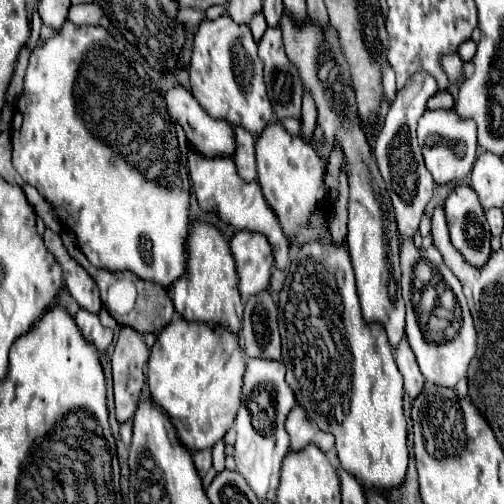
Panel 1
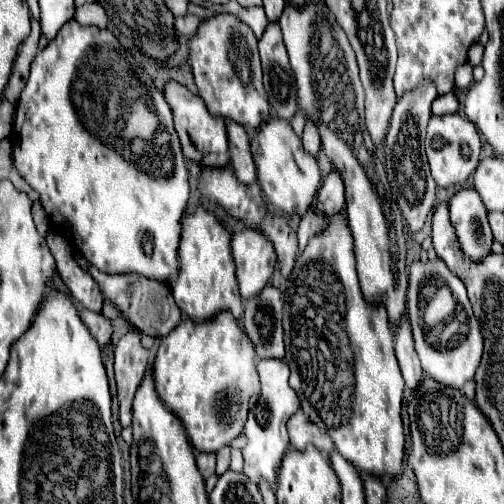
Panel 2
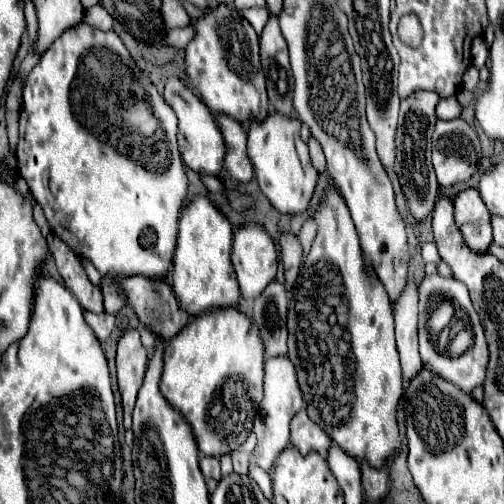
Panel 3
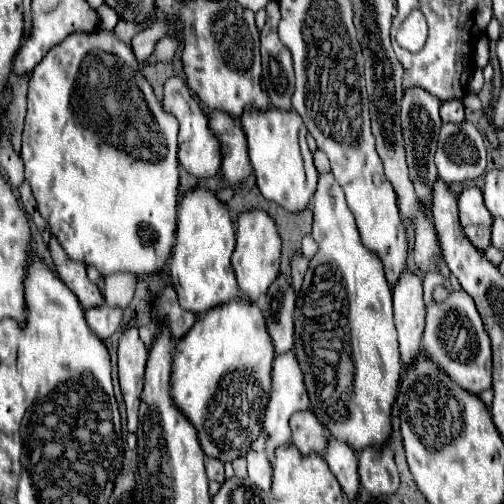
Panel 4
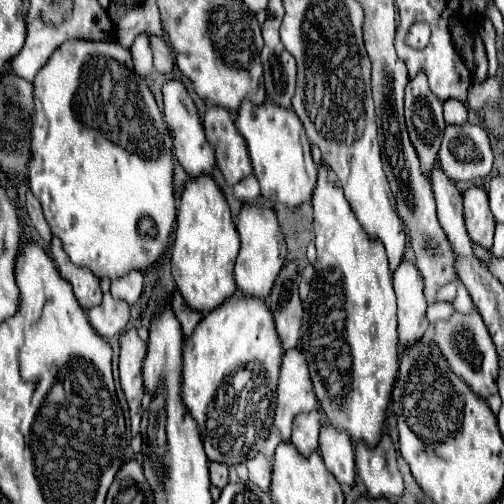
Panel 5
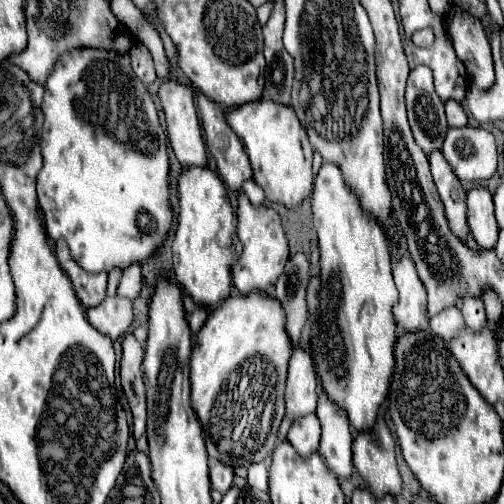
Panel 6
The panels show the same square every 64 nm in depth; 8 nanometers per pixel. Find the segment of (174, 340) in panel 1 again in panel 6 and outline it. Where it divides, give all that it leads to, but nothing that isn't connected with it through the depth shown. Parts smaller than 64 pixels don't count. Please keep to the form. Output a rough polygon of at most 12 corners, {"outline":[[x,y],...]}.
{"outline":[[228,296],[196,334],[208,456],[272,454],[292,346],[280,304]]}

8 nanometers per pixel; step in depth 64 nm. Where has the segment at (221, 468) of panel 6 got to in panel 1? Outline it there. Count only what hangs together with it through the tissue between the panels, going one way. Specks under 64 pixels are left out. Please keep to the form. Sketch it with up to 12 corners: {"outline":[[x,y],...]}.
{"outline":[[210,450],[192,452],[198,476],[202,478],[210,466]]}

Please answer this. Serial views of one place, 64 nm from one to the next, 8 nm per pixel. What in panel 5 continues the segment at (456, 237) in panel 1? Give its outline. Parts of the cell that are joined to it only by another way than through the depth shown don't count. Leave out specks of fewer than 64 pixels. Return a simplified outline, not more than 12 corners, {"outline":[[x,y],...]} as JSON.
{"outline":[[468,188],[464,222],[482,248],[492,246],[494,216],[484,188]]}

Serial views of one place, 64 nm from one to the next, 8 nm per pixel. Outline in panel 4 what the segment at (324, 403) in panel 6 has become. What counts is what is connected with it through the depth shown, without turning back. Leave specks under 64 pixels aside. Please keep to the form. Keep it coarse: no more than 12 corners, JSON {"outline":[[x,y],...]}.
{"outline":[[328,440],[324,460],[350,502],[360,492],[358,456]]}

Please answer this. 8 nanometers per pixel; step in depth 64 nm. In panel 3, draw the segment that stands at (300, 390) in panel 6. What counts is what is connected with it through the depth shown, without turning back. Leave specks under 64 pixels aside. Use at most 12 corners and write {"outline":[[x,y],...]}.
{"outline":[[288,356],[264,362],[252,456],[272,472],[304,408]]}

